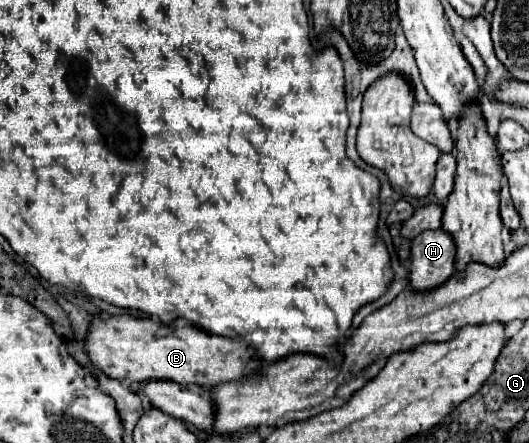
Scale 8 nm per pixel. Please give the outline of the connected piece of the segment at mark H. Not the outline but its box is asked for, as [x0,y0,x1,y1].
[410,229,456,291]

